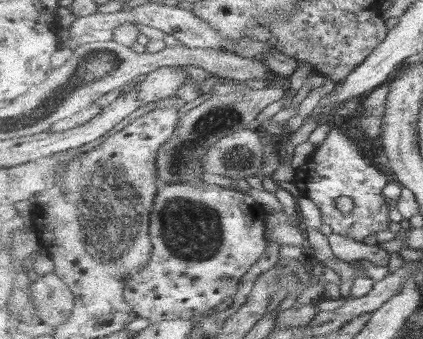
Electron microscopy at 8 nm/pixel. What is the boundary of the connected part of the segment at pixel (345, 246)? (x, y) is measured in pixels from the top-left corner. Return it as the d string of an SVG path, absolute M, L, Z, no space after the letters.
M331 233L328 238L331 249L339 259L352 263L369 260L376 266L381 267L389 265L389 255L391 253L379 248L377 245L367 245L343 234Z

